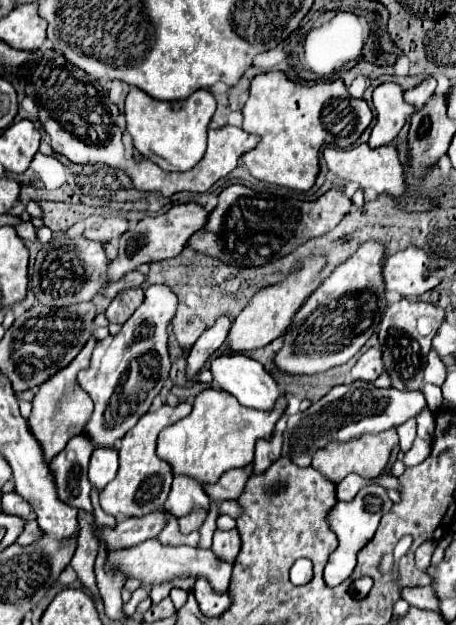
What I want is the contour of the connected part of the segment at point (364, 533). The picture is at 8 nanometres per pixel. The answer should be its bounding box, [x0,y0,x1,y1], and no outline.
[324,484,392,586]

